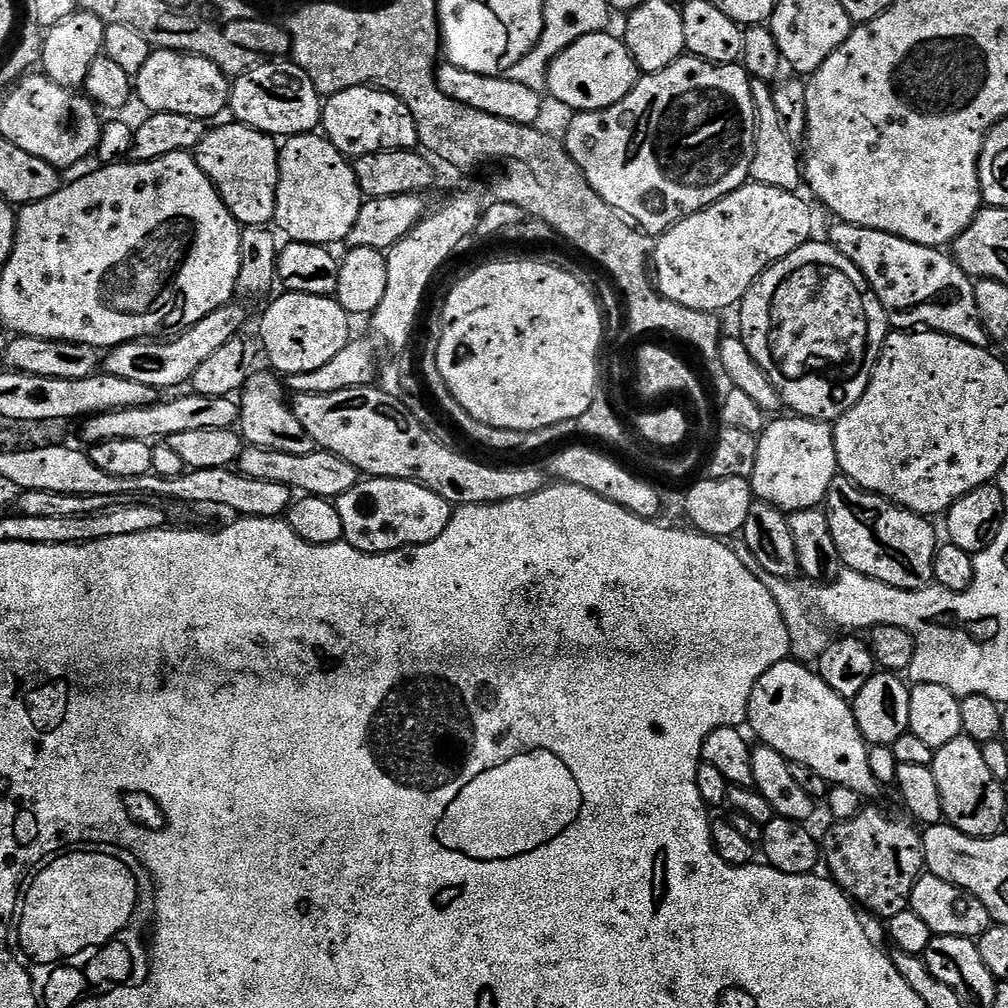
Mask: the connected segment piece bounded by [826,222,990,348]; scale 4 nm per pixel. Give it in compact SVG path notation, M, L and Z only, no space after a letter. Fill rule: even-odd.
M843 222L833 225L828 236L826 235L827 243L834 245L842 254L846 254L846 258L850 258L850 262L854 262L854 266L858 266L858 270L882 302L889 325L893 329L940 332L943 336L953 336L970 346L989 347L988 331L980 321L978 302L974 302L976 286L973 277L966 275L947 251L930 246L918 246L918 242L886 234L882 230L870 230L866 226Z

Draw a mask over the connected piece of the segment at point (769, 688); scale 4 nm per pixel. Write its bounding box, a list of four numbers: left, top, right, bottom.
[747,658,882,802]

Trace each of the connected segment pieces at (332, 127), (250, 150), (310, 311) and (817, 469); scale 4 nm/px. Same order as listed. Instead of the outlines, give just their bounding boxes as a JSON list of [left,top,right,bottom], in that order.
[[322,88,420,158],[194,122,280,226],[258,290,353,376],[750,414,838,514]]

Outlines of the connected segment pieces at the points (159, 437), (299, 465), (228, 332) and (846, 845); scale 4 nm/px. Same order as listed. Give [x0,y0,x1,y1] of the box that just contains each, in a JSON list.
[[85,394,240,446],[238,446,362,501],[103,303,248,390],[822,806,925,922]]

